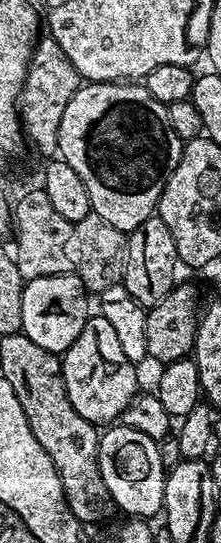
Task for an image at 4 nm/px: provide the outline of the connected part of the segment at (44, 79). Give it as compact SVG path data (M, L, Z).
M43 38L36 43L31 62L27 65L27 77L23 89L19 91L19 119L23 122L23 134L43 152L54 153L59 146L59 127L61 114L69 106L69 98L81 86L81 77L73 70L73 62L65 58L65 50L57 46L50 38Z

